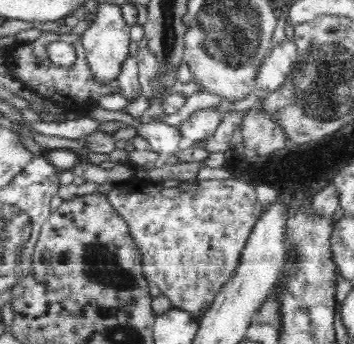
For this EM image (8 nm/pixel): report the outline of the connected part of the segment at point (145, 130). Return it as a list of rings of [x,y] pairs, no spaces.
[[[154,121],[148,124],[135,122],[133,124],[137,134],[144,137],[148,142],[149,148],[162,154],[163,157],[180,150],[178,147],[180,146],[178,142],[181,139],[179,127],[168,125],[163,121]]]

